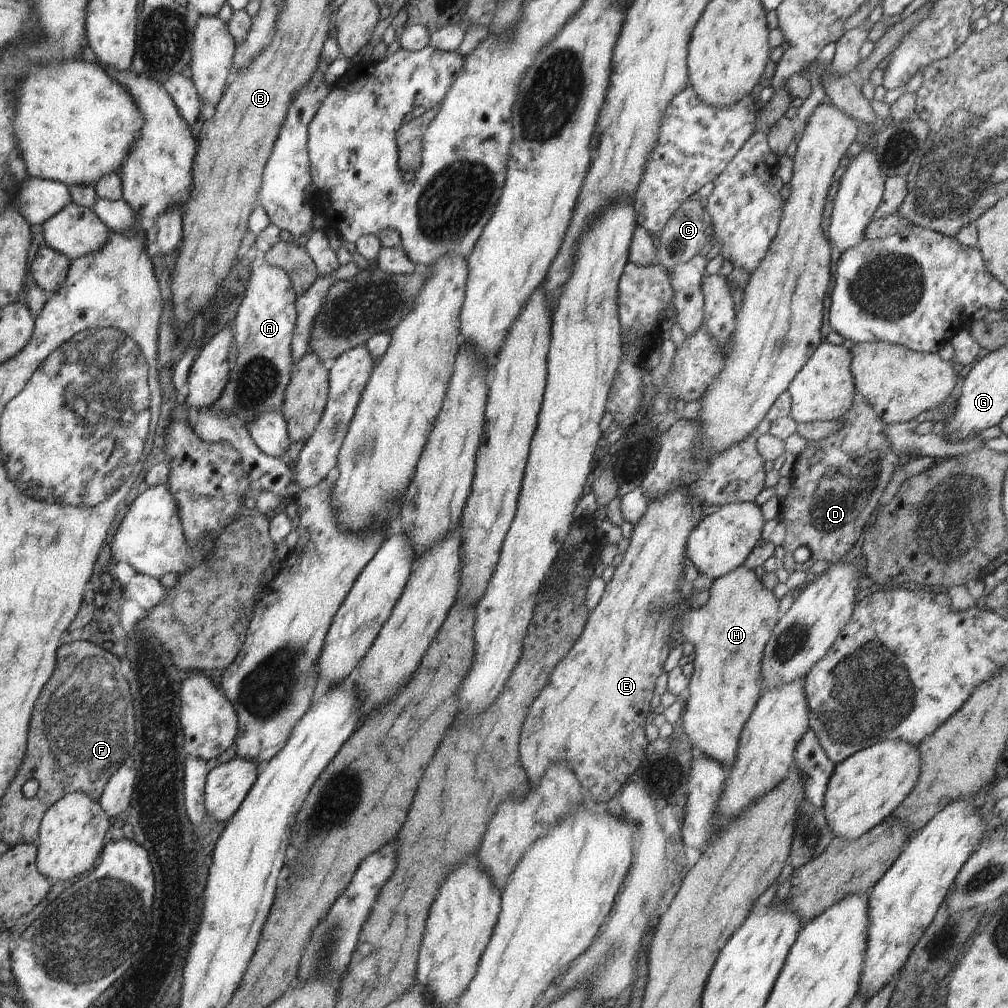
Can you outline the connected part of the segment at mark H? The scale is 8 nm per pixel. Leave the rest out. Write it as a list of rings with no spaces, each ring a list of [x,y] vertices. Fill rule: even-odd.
[[[742,565],[713,580],[706,604],[699,609],[687,609],[679,624],[684,642],[690,642],[695,648],[694,671],[689,680],[690,696],[681,711],[682,726],[693,748],[716,759],[724,769],[734,762],[741,730],[765,687],[761,677],[761,658],[780,617],[779,600],[773,590],[764,587],[754,570]]]

